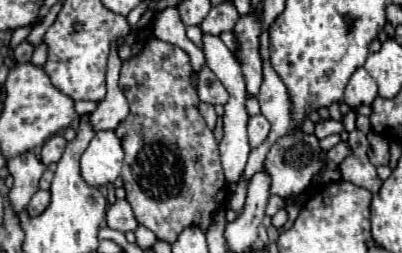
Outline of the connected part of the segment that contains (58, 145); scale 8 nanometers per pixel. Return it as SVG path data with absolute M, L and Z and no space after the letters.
M59 134L51 136L41 148L41 162L45 166L51 164L51 162L59 162L59 158L61 158L61 154L65 150L65 144L67 144L67 140L63 136L59 136Z

